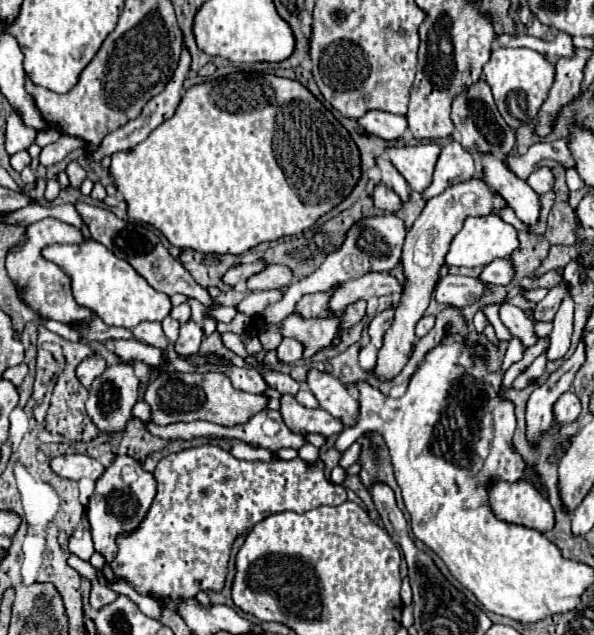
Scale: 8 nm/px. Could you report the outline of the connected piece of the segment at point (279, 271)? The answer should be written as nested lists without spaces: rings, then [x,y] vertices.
[[[266,266],[262,272],[248,278],[248,290],[272,290],[286,288],[292,282],[292,272],[286,266]]]

